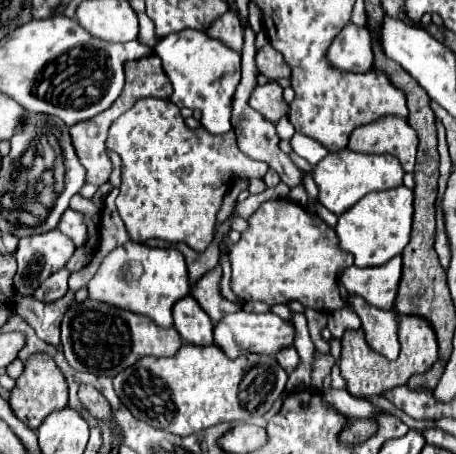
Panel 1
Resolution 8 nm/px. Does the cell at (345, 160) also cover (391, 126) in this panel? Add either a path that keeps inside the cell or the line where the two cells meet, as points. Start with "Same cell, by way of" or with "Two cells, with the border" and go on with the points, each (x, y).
Two cells, with the border (347, 148), (350, 149), (350, 151), (354, 151), (354, 153), (393, 155), (395, 158), (398, 158), (398, 161), (402, 164), (405, 173)

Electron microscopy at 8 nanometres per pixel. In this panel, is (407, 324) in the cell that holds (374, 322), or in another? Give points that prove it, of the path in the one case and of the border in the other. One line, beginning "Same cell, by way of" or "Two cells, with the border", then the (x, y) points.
Two cells, with the border (361, 328), (364, 330), (368, 345), (376, 353), (383, 355), (386, 359), (396, 360), (401, 349), (399, 337), (397, 336), (397, 313)

